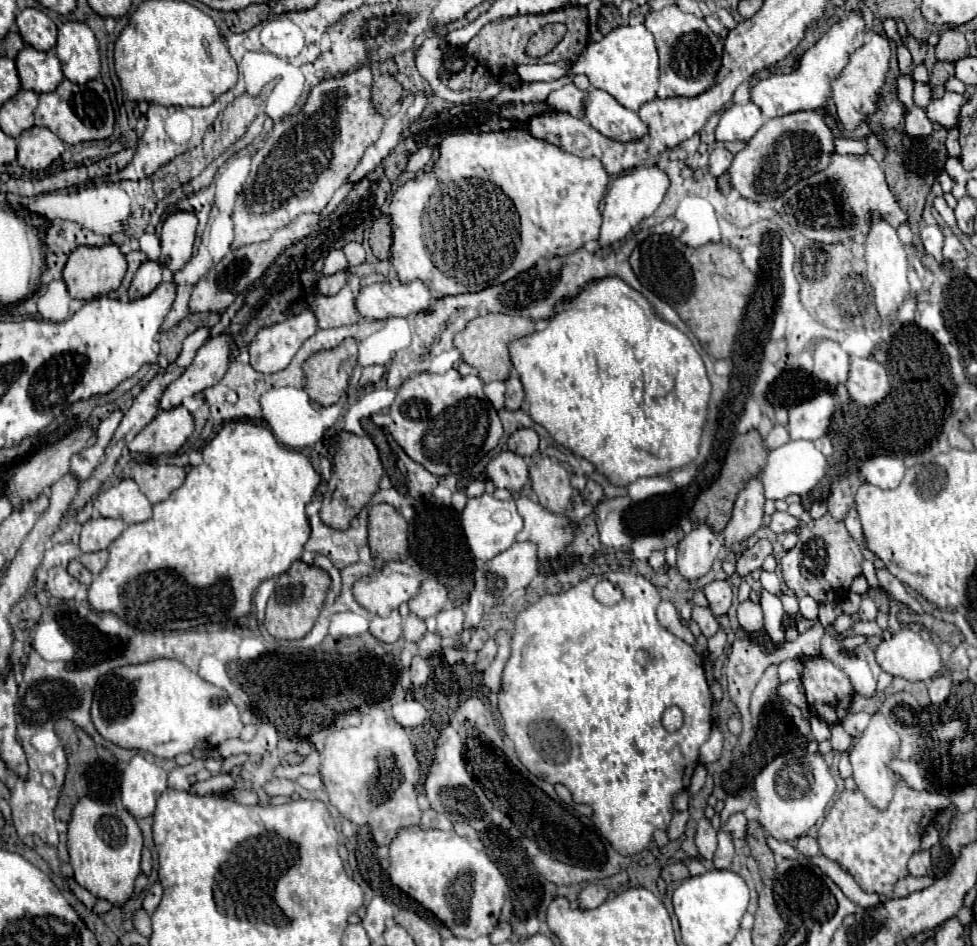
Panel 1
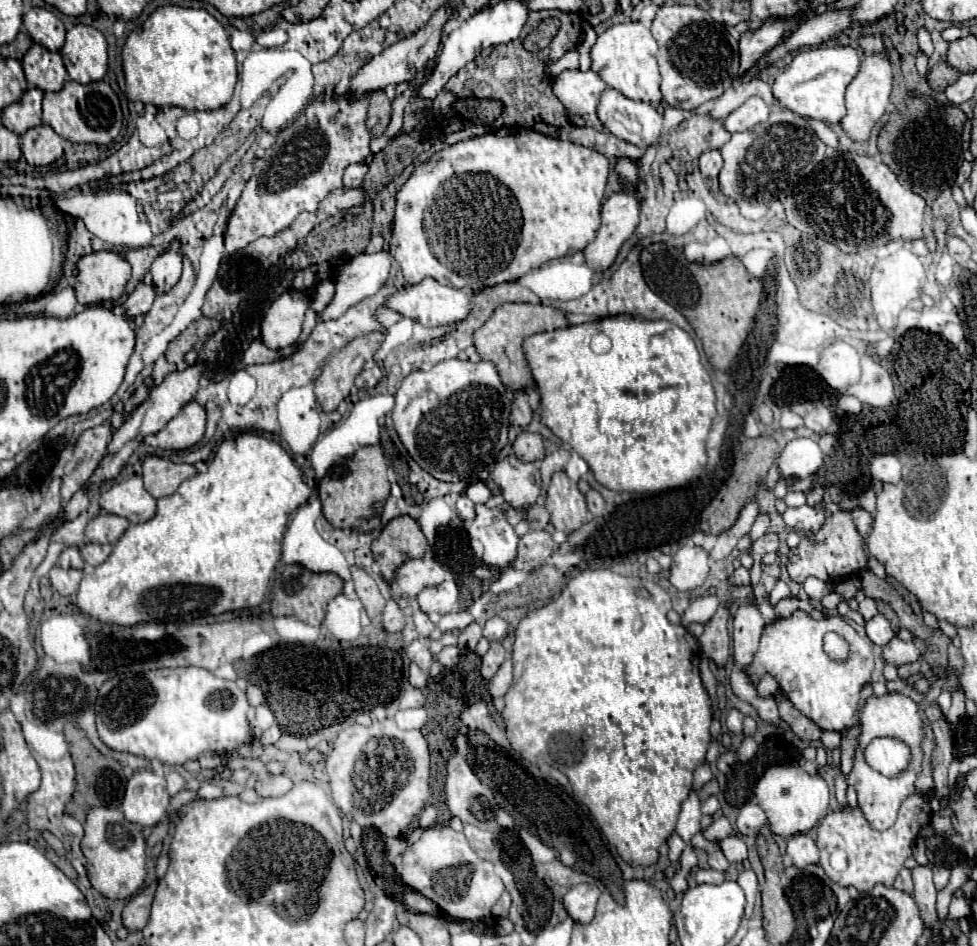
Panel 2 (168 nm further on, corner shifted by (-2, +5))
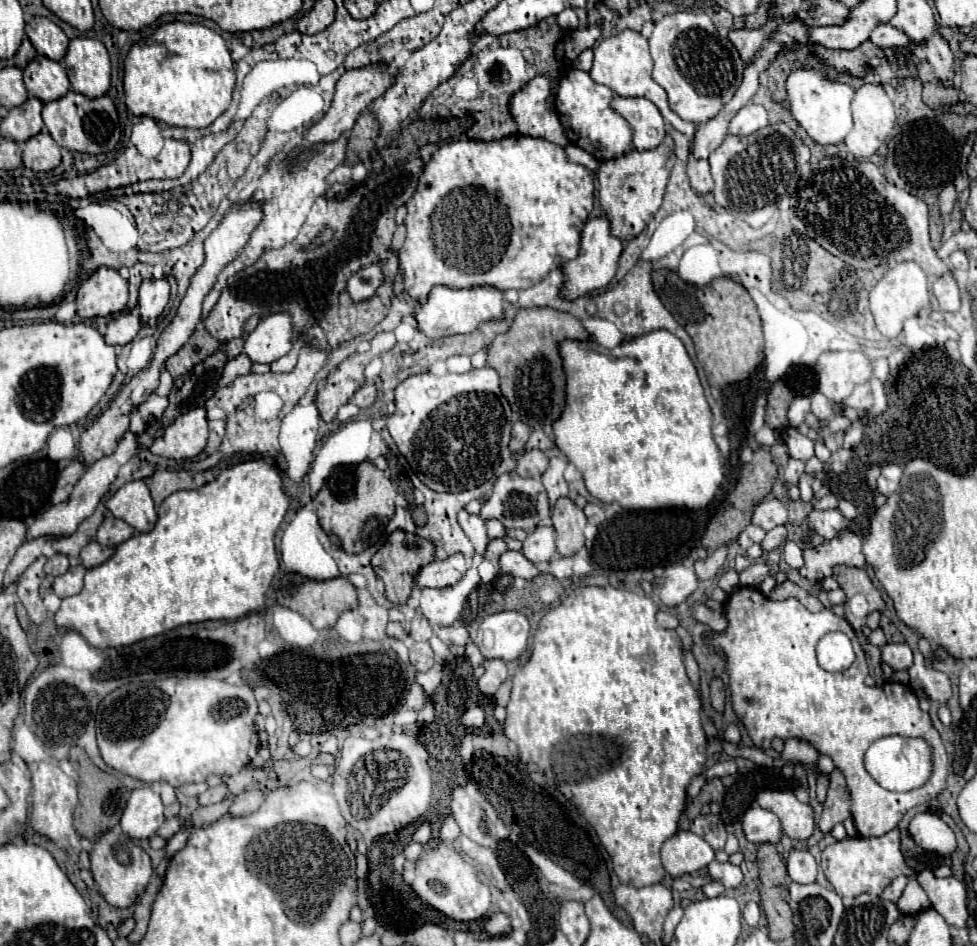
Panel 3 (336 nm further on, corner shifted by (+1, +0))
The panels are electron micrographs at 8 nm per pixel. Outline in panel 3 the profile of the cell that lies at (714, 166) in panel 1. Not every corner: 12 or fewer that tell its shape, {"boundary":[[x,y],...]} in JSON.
{"boundary":[[688,160],[688,178],[696,194],[714,188],[708,160]]}

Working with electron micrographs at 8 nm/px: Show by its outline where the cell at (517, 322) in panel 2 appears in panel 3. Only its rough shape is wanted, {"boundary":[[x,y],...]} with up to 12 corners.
{"boundary":[[520,310],[488,364],[522,422],[566,406],[562,340],[588,340],[578,318]]}

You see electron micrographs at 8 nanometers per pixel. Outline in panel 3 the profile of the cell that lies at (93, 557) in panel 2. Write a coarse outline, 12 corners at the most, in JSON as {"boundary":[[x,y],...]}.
{"boundary":[[96,540],[82,548],[84,568],[106,562],[114,548],[98,544]]}

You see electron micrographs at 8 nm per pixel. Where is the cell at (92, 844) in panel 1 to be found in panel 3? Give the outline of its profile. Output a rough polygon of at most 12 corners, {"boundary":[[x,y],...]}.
{"boundary":[[118,828],[94,842],[90,870],[116,908],[146,890],[150,856]]}

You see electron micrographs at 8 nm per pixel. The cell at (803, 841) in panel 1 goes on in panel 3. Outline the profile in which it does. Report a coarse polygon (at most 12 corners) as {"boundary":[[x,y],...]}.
{"boundary":[[792,850],[788,876],[812,884],[818,864],[808,850]]}

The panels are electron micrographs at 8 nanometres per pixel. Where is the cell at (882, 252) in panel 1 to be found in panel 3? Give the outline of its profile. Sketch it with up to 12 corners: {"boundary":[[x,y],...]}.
{"boundary":[[914,262],[890,268],[870,292],[878,330],[896,338],[932,306]]}

